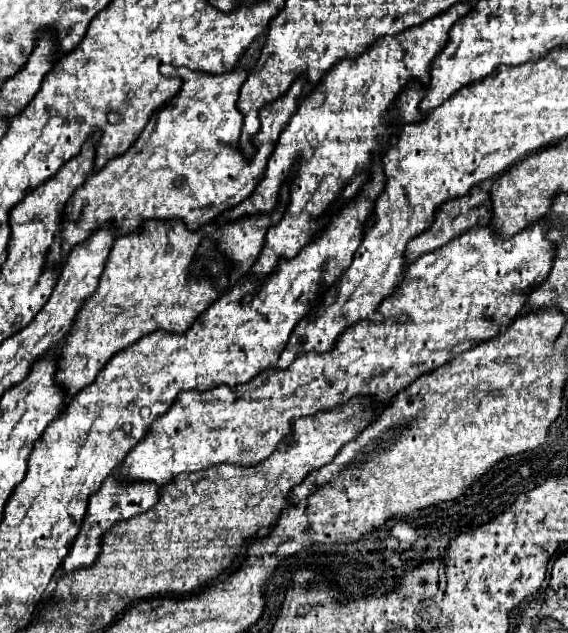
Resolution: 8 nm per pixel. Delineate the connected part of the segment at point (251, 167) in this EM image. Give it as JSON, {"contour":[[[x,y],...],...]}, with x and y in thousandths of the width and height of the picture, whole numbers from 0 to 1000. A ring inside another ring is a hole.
{"contour":[[[290,101],[280,111],[289,120],[290,114],[299,114],[301,120],[320,122],[320,141],[268,182],[271,194],[264,191],[254,201],[222,242],[194,251],[183,267],[165,270],[148,292],[134,299],[116,330],[120,355],[113,359],[113,374],[99,378],[88,406],[113,409],[130,387],[155,378],[165,362],[176,362],[194,346],[204,355],[204,371],[243,365],[250,346],[317,343],[335,362],[349,362],[352,355],[377,349],[387,336],[423,324],[461,286],[482,229],[511,185],[521,179],[542,134],[539,122],[525,122],[507,147],[461,169],[458,207],[444,216],[451,239],[437,248],[423,235],[430,185],[415,166],[423,134],[437,122],[433,109],[377,118]],[[313,280],[324,280],[320,292],[310,292]]]}

